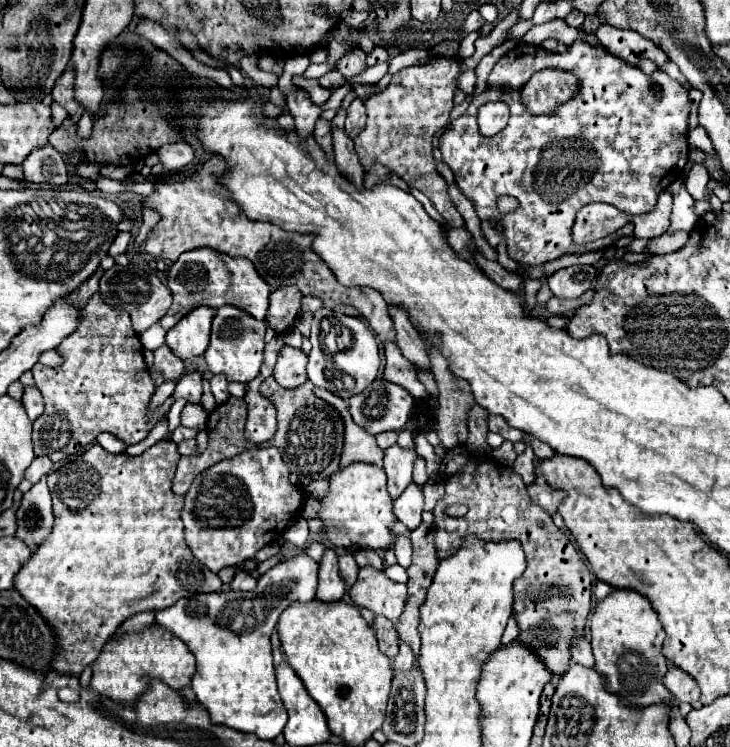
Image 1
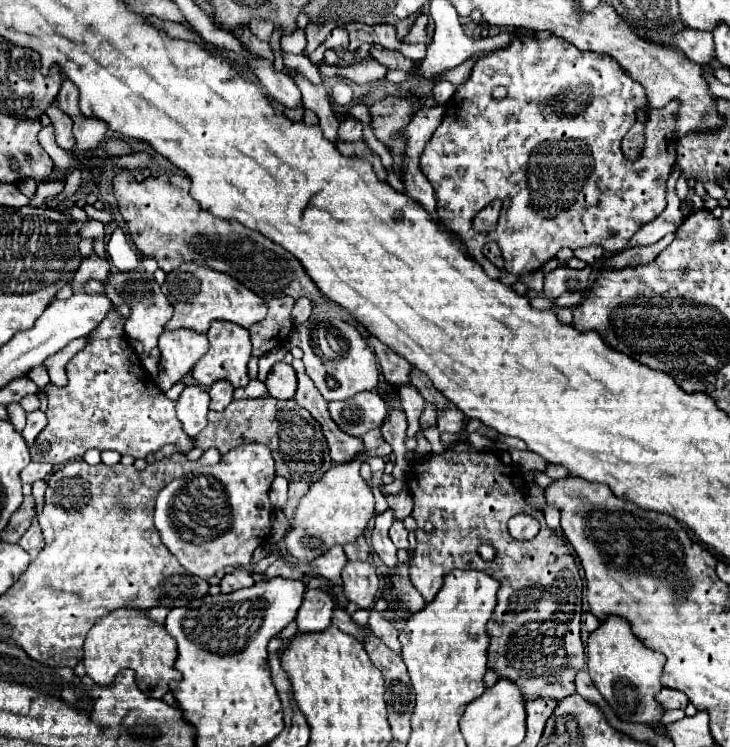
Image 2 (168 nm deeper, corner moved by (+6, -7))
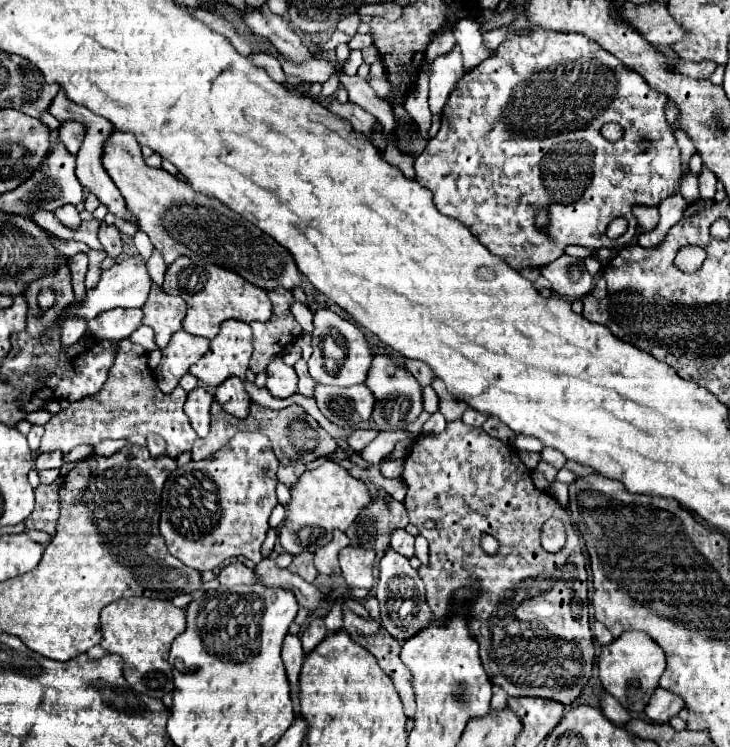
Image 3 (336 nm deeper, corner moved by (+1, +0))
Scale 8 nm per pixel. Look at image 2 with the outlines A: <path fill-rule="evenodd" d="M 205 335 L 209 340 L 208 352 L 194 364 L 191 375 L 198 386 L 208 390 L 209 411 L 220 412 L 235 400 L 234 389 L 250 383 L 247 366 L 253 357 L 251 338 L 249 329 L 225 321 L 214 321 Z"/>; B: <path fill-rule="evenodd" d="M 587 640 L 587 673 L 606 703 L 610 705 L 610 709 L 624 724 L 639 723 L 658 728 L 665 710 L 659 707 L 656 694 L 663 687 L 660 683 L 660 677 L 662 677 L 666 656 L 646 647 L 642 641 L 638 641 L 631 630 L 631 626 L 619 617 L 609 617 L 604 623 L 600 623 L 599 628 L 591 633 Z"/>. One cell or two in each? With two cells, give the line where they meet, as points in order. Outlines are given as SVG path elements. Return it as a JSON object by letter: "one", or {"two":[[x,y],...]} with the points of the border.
{"A":{"two":[[234,388],[225,379],[219,379],[207,389]]},"B":"one"}

